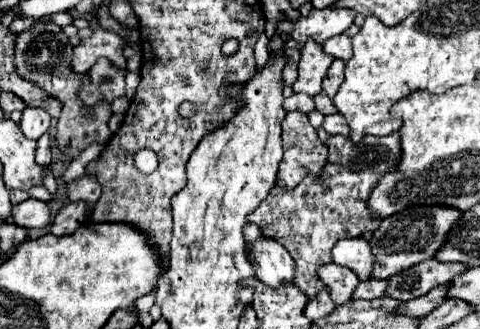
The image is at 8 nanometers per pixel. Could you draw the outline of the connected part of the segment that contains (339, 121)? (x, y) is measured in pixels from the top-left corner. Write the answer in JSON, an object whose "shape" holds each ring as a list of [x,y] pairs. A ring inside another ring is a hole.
{"shape":[[[335,113],[335,115],[327,115],[325,121],[323,121],[323,129],[329,133],[329,135],[343,135],[343,137],[349,137],[349,129],[347,129],[347,121],[341,113]]]}

